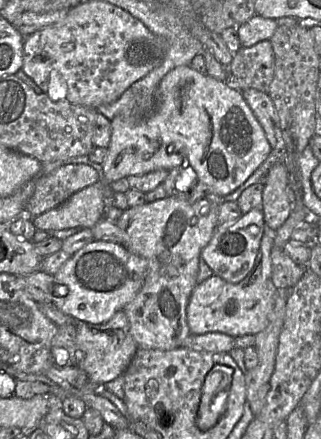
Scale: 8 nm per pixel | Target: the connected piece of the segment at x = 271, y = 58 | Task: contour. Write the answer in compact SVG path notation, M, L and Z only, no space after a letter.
M270 40L242 47L233 54L229 79L240 89L253 88L267 93L275 73L275 56Z

